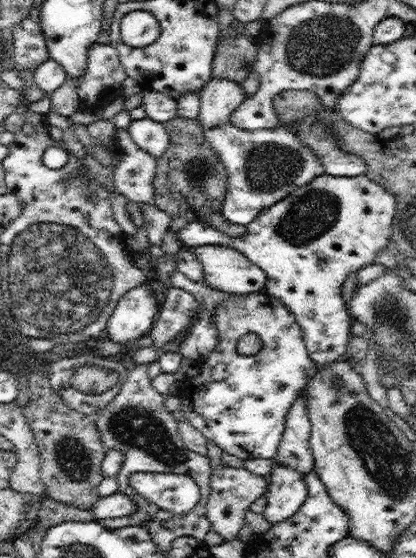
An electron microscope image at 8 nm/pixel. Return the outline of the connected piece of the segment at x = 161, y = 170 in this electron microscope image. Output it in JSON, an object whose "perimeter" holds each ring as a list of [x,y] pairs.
{"perimeter":[[[177,116],[164,122],[164,127],[169,132],[169,146],[157,159],[156,177],[153,179],[154,205],[169,214],[171,222],[168,232],[178,236],[178,231],[189,222],[206,224],[209,216],[222,208],[227,194],[228,176],[198,120]]]}

